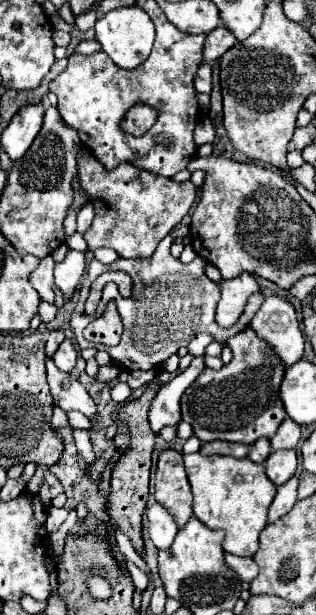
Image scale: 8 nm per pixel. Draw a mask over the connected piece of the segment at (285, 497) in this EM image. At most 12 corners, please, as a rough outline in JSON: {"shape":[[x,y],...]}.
{"shape":[[297,478],[281,484],[267,522],[285,516],[297,502]]}

